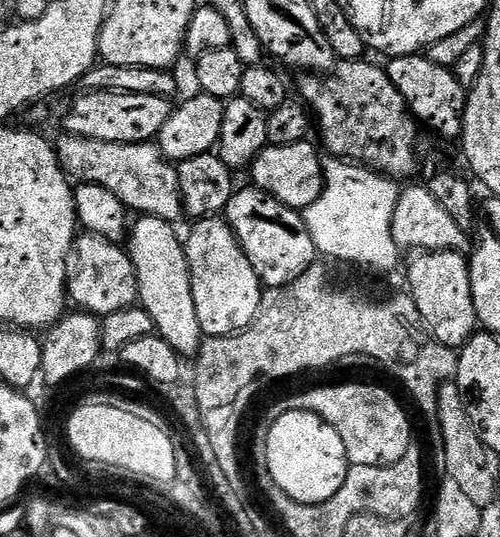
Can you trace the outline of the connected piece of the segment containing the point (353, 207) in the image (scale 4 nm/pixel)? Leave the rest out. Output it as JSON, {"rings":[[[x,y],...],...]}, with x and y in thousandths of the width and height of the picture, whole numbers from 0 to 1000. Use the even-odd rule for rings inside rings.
{"rings":[[[666,291],[650,296],[644,311],[648,350],[632,372],[608,393],[612,423],[628,449],[628,464],[652,480],[670,480],[676,488],[710,488],[716,495],[734,495],[740,503],[788,503],[796,495],[800,464],[784,439],[784,406],[792,391],[800,346],[786,331],[770,324],[756,324],[750,317],[736,317]]]}

